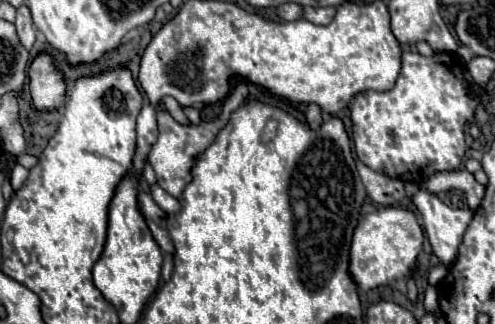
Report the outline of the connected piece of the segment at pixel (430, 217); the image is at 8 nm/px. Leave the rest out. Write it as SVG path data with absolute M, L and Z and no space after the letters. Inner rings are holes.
M422 186L410 200L424 220L424 230L430 238L434 254L444 266L450 266L456 260L458 246L474 212L450 208L436 194L430 194Z

